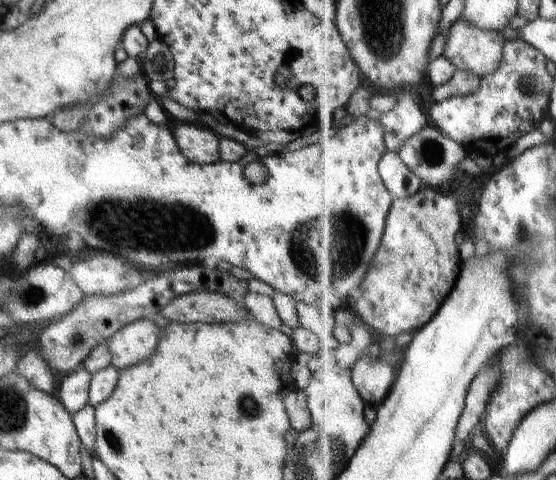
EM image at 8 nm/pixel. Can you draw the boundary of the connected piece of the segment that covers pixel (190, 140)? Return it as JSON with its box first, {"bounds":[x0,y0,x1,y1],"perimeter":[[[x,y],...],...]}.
{"bounds":[172,122,221,165],"perimeter":[[[181,122],[172,130],[180,152],[190,162],[203,165],[221,160],[219,136],[212,129]]]}

